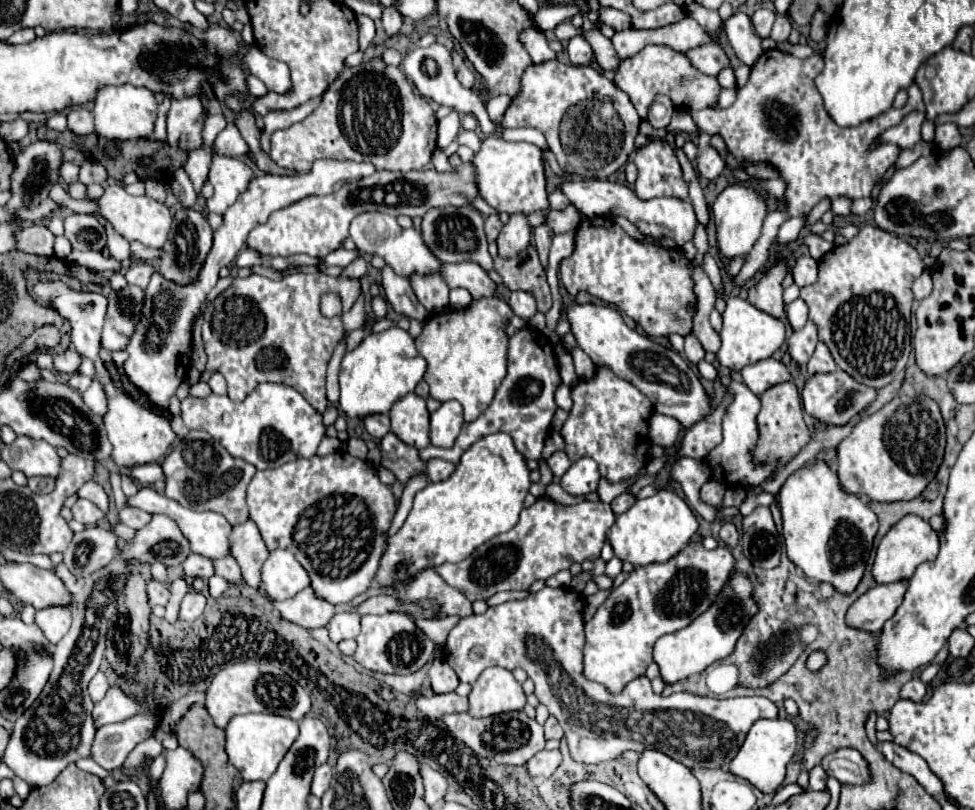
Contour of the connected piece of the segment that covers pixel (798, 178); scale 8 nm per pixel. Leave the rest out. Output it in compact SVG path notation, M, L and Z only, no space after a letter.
M778 49L764 51L750 71L744 87L738 87L736 101L728 109L690 111L696 125L706 133L722 133L730 155L740 163L768 163L778 169L786 181L786 205L790 217L806 217L822 199L836 197L870 197L874 183L898 159L900 147L880 145L870 151L872 141L888 127L912 113L926 113L918 85L908 87L908 103L902 109L888 109L886 113L860 123L858 127L838 127L824 111L822 97L814 87L814 77L822 71L822 53L814 51L806 59L798 59Z

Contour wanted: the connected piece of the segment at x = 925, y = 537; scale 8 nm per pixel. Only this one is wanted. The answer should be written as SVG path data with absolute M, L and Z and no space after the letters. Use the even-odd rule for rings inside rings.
M906 515L902 517L880 541L878 551L876 551L876 561L872 567L872 575L876 579L876 583L894 583L906 577L912 577L914 569L924 563L924 561L932 561L938 555L938 545L940 545L940 537L938 533L930 527L928 521L922 521L922 517L918 515Z

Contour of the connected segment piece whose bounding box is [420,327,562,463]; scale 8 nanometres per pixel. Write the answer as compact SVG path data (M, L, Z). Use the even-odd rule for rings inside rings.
M530 327L516 331L508 345L508 375L504 377L502 385L498 387L488 409L476 421L464 423L462 433L458 435L456 443L450 449L440 449L440 447L428 445L420 451L420 457L424 461L428 461L432 457L440 457L440 459L458 463L460 455L474 441L478 441L490 433L504 431L504 433L512 435L516 449L520 453L524 453L526 459L538 459L542 453L544 441L550 433L552 417L556 413L554 393L556 393L558 385L562 385L562 377L560 377L560 369L558 369L558 359L554 355L554 347L548 341L548 337Z

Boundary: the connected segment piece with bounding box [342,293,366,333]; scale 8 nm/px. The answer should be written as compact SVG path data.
M360 293L358 301L354 303L354 307L352 307L348 313L342 315L342 319L344 319L344 327L346 327L346 333L350 333L350 331L354 331L354 329L358 329L358 327L364 325L364 315L366 315L364 305L366 305L366 299L364 299L364 293Z

